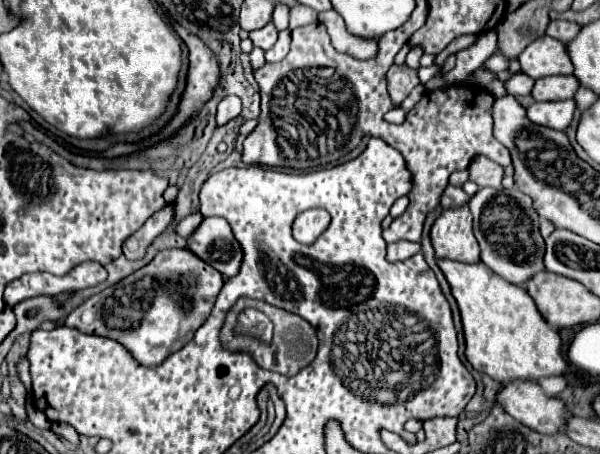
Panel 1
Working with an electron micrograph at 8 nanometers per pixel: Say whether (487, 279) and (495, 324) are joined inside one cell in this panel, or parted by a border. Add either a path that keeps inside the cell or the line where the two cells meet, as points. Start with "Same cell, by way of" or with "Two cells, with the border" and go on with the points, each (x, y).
Same cell, by way of (480, 300)

